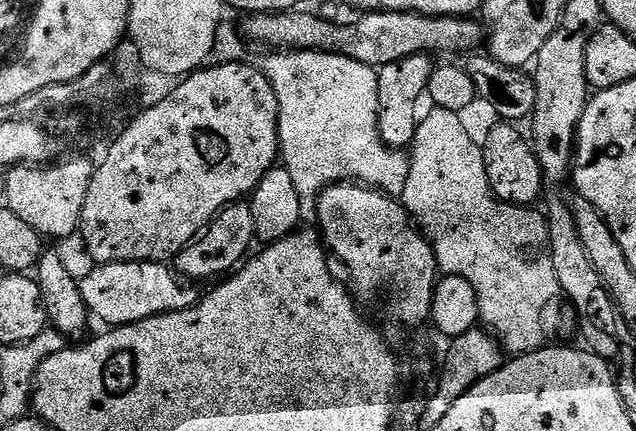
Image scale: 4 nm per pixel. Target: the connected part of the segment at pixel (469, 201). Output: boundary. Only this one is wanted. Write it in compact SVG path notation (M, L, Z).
M434 109L426 120L416 124L416 131L410 145L410 176L406 176L406 188L402 195L402 201L408 213L412 215L416 225L424 231L428 241L432 243L432 251L436 256L437 271L444 276L462 276L466 280L470 280L470 284L478 296L480 322L491 333L496 335L496 340L501 347L512 356L531 354L533 350L539 350L545 345L544 334L546 335L546 327L544 313L546 313L549 306L553 305L561 297L558 275L554 272L554 264L548 254L542 252L548 244L548 219L541 211L539 214L536 208L512 206L509 202L500 201L493 194L490 188L490 180L486 180L486 164L484 163L484 151L481 143L477 139L476 142L472 139L471 132L464 127L464 120L461 115L449 110Z

